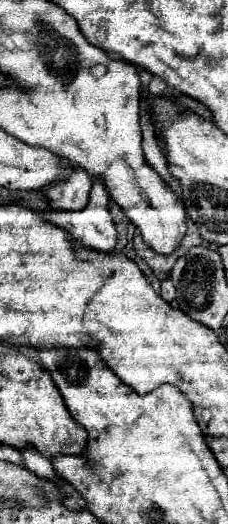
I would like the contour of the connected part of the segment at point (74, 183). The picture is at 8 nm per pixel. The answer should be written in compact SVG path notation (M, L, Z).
M74 167L66 179L46 187L46 197L56 209L84 209L88 205L92 181L94 179L86 169Z

